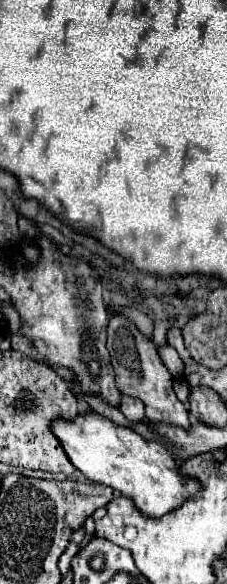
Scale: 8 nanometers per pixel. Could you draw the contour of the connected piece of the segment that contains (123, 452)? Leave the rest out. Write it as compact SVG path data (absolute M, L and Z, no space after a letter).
M97 413L79 415L75 421L55 421L53 433L61 441L71 463L89 481L113 487L121 495L129 497L135 507L151 519L159 519L181 507L185 499L201 491L199 479L183 475L173 455L161 443L147 441L133 429L121 427Z

